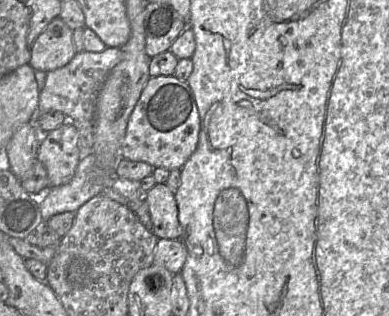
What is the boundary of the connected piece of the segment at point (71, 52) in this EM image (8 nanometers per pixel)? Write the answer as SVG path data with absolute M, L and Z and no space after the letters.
M54 18L38 35L31 46L29 65L50 72L68 64L76 54L73 30L60 18Z

